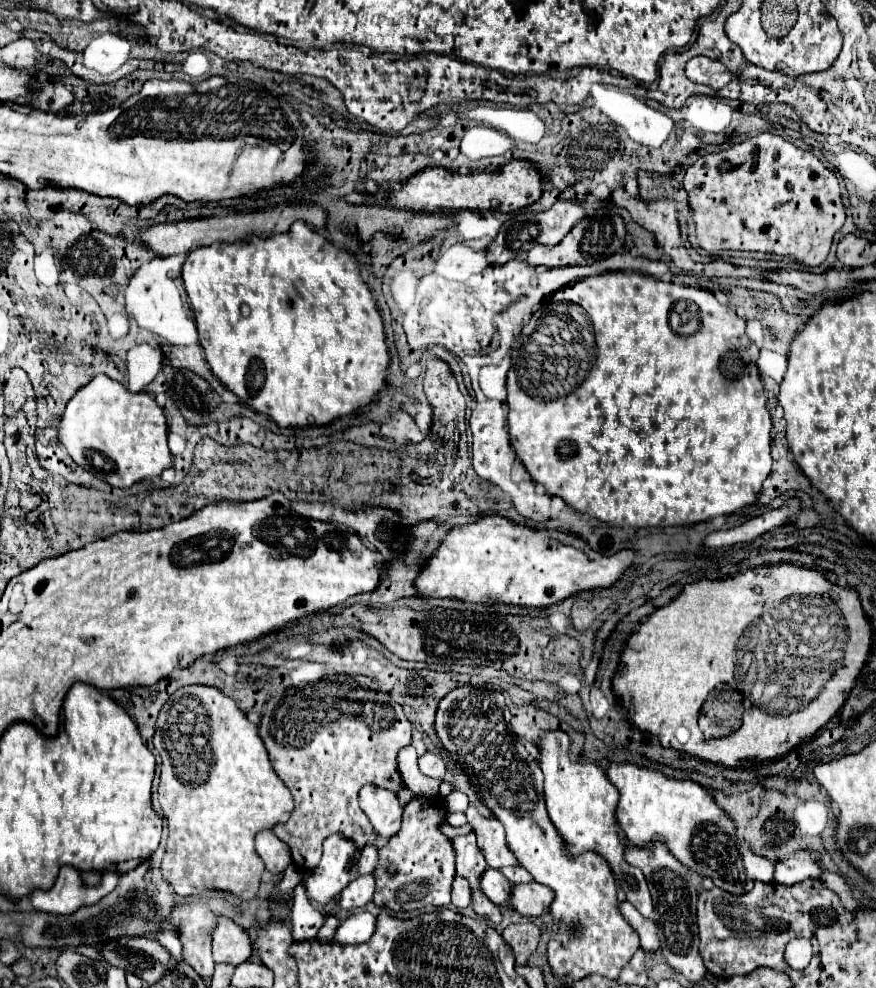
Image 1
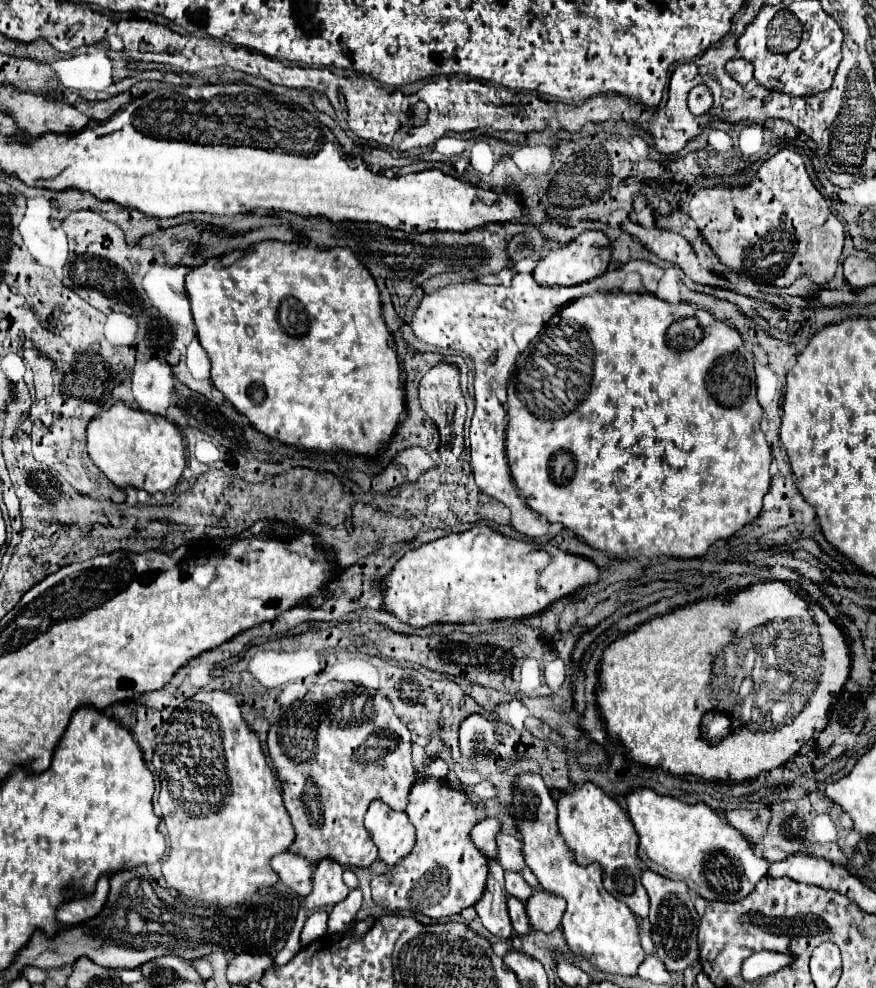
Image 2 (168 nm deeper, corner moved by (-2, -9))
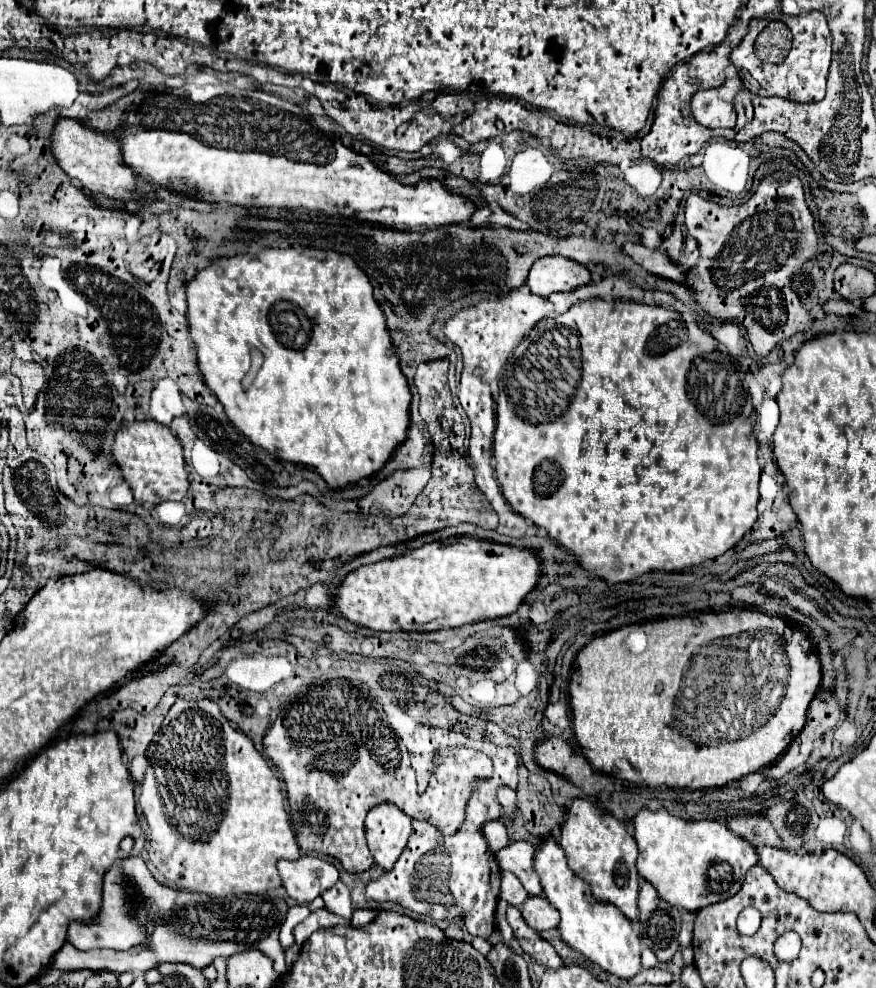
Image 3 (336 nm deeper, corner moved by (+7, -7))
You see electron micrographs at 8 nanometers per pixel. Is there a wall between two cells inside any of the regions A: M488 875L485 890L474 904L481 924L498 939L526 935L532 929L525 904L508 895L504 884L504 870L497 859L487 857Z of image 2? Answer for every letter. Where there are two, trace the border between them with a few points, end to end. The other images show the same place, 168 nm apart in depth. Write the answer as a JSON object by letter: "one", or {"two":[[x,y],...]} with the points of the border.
{"A":{"two":[[508,895],[505,901],[506,909],[514,934]]}}

